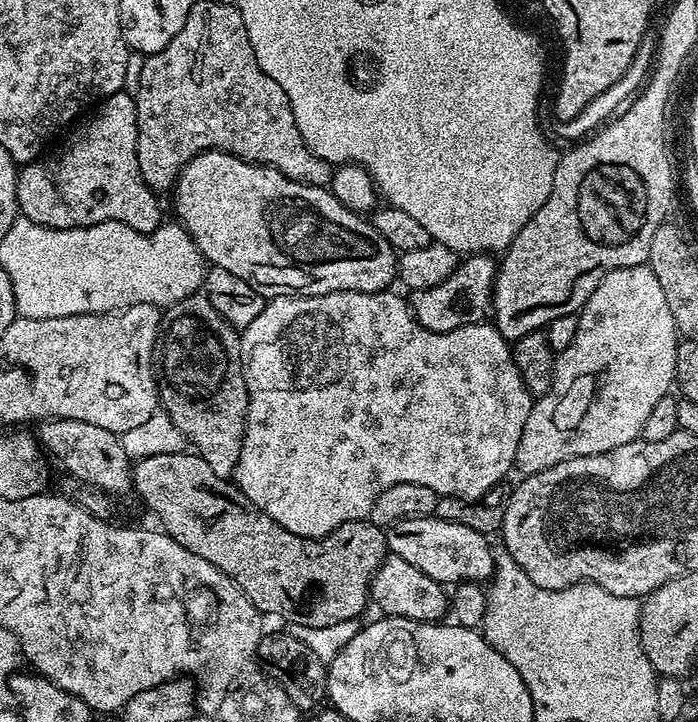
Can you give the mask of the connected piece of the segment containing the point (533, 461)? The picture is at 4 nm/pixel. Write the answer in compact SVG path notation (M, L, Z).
M647 264L610 270L580 309L576 322L572 344L561 352L559 349L556 356L550 390L533 403L530 418L526 418L526 426L522 426L514 468L524 476L533 476L570 458L606 454L606 450L618 450L618 446L626 446L626 442L639 440L646 417L663 396L673 391L678 333L666 294L662 294L662 285Z

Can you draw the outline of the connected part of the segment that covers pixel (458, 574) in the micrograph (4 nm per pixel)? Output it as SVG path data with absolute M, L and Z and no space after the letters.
M436 515L426 518L406 518L392 525L386 532L391 555L406 558L410 566L422 570L426 578L445 586L465 582L488 582L494 571L494 551L488 545L489 537L469 526L454 521L444 521Z

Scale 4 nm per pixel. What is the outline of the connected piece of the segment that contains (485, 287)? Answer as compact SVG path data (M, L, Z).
M468 254L457 263L456 269L450 274L450 278L445 278L438 282L438 286L430 286L426 290L411 290L407 297L408 305L412 308L414 318L426 330L435 332L449 332L458 330L467 324L478 324L485 319L484 315L489 315L492 307L492 290L496 282L497 261L488 254Z

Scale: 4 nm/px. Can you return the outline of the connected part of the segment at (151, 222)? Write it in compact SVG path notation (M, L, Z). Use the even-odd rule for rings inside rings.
M131 91L104 97L67 133L64 148L53 156L41 155L17 171L19 215L47 228L85 228L113 220L130 226L130 230L156 231L162 223L160 204L157 193L138 170L137 122L136 98Z

